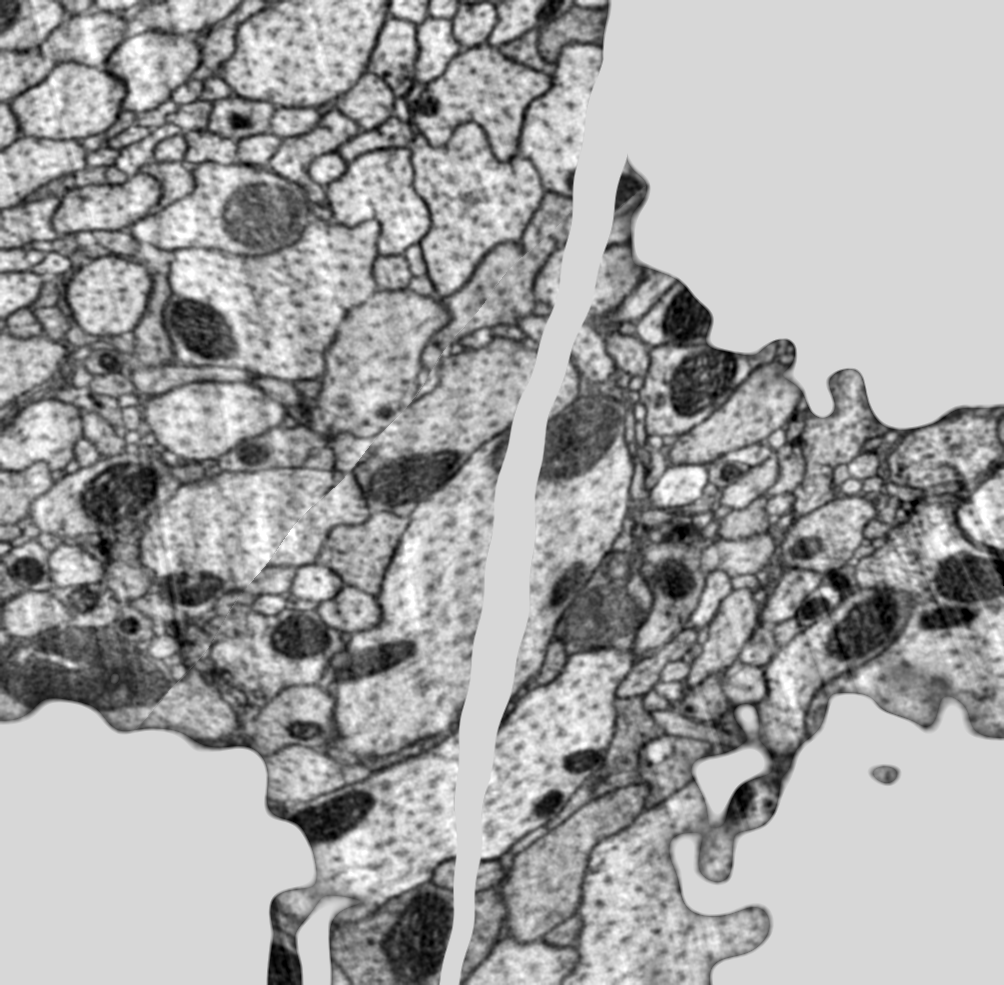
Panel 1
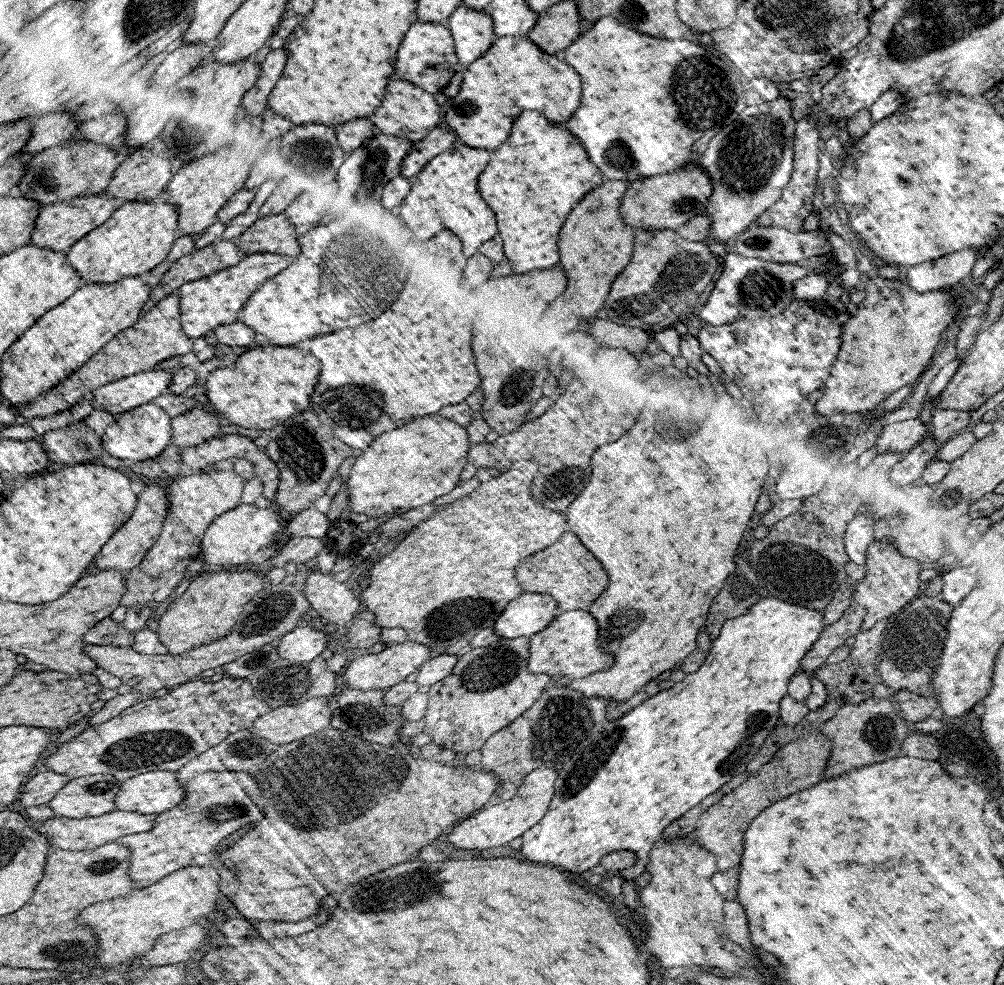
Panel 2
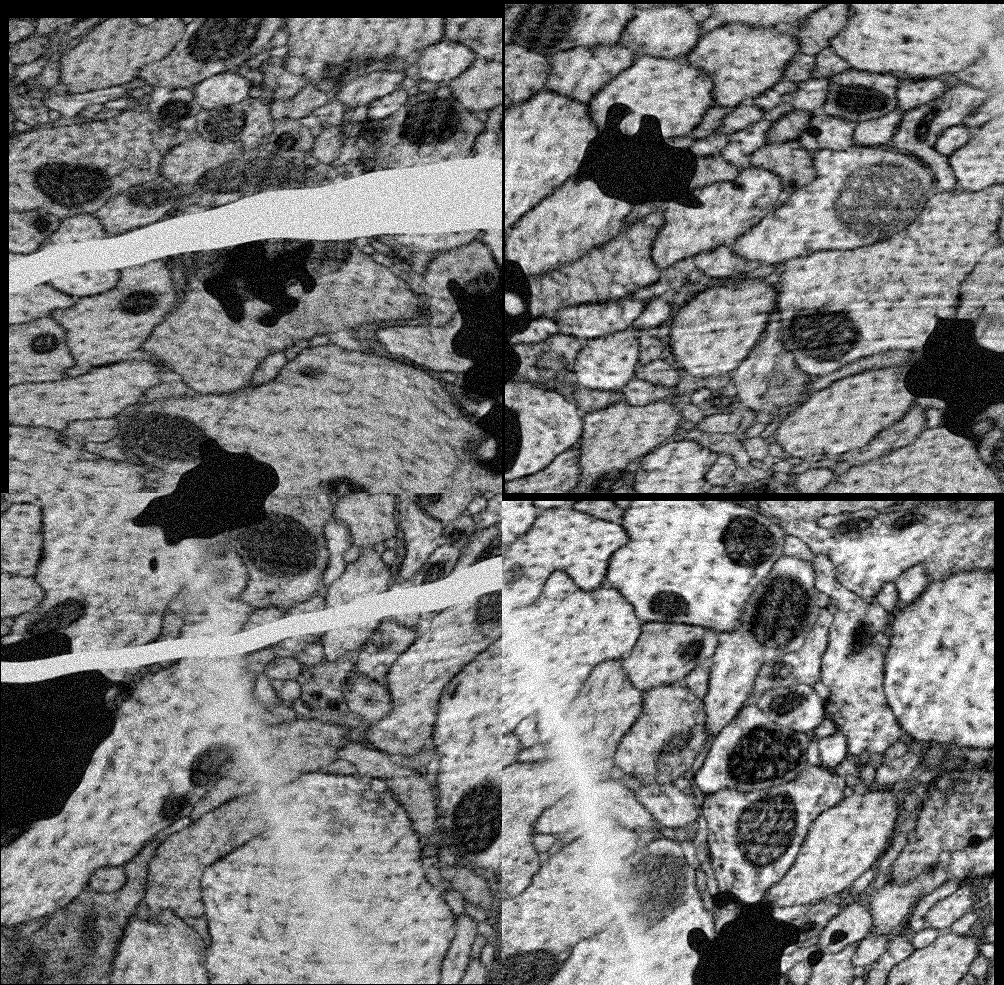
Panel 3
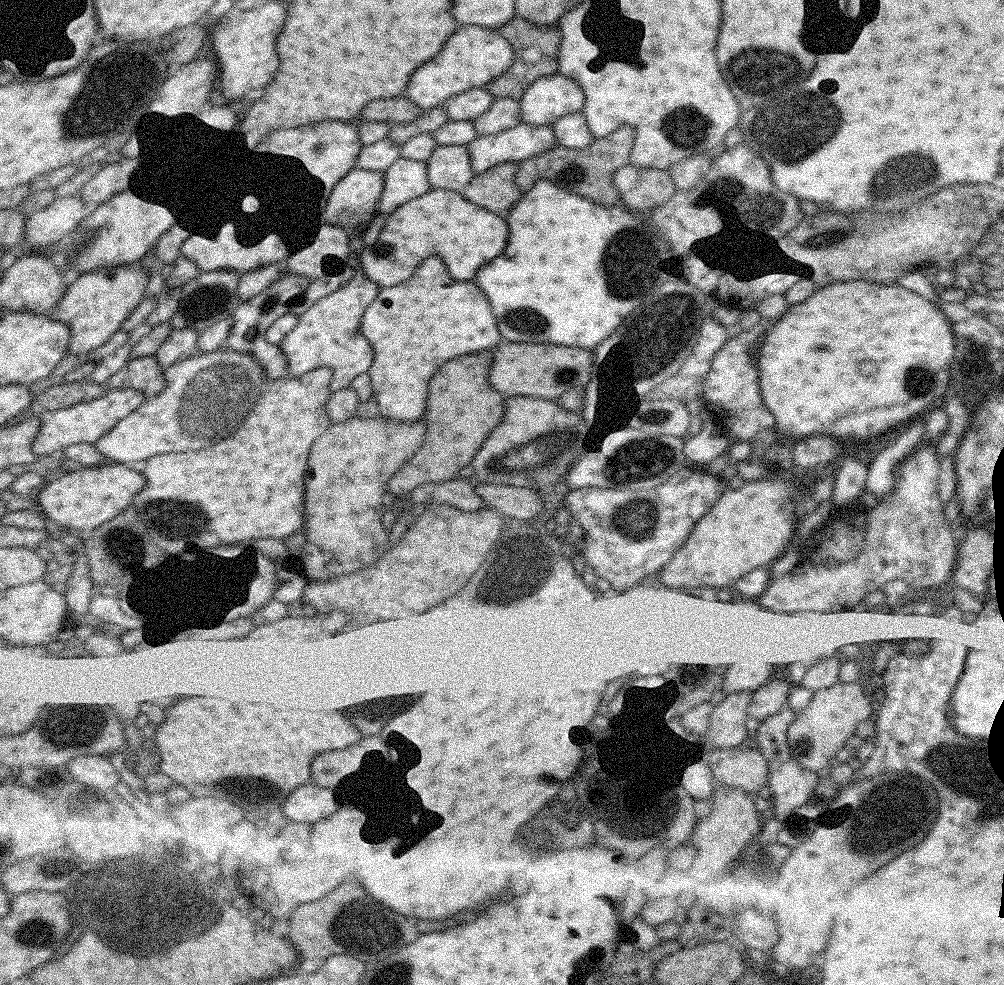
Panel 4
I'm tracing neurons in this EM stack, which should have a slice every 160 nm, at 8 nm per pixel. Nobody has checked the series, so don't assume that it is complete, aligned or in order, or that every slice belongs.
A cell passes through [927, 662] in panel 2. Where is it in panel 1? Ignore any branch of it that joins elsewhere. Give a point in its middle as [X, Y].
[760, 647]

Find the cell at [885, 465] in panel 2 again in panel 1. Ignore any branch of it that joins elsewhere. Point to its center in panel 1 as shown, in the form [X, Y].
[753, 520]

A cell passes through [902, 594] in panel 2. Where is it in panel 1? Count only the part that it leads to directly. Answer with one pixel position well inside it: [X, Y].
[733, 622]

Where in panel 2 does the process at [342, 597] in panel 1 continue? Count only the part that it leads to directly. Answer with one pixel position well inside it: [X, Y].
[568, 646]

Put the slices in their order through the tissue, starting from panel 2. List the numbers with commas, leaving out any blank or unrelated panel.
2, 4, 3, 1

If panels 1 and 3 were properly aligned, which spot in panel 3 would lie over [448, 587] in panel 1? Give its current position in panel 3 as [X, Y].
[98, 564]

